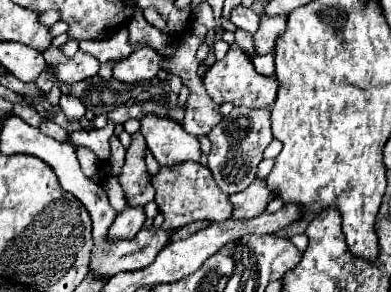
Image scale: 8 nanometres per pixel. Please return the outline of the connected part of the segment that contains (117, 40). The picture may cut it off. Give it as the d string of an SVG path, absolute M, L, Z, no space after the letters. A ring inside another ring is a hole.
M122 26L117 30L116 34L108 40L80 41L79 49L82 53L88 53L102 63L107 63L111 60L119 61L128 57L133 52L128 42L128 36L127 26Z

